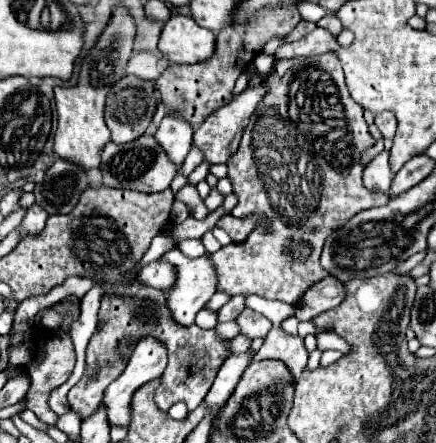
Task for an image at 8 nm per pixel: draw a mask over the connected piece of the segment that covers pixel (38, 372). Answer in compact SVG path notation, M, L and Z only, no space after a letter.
M61 332L55 336L47 336L47 340L39 340L39 344L35 344L35 356L33 360L27 364L27 372L31 376L31 388L27 392L27 406L31 406L31 410L39 416L39 420L55 424L57 422L57 414L49 408L48 398L51 390L57 388L67 381L76 362L73 340L69 334Z

